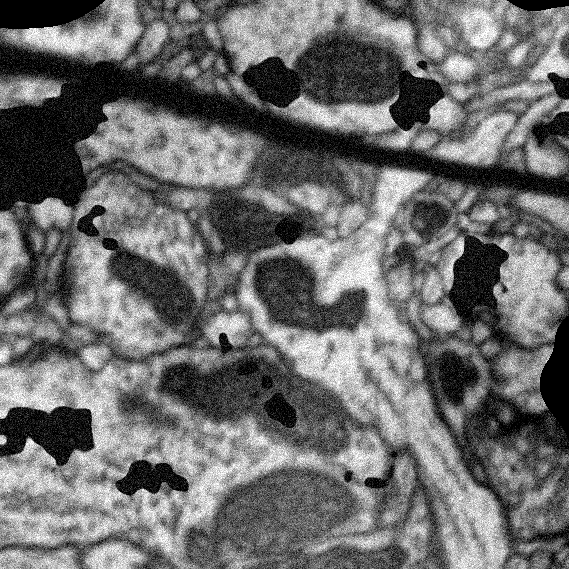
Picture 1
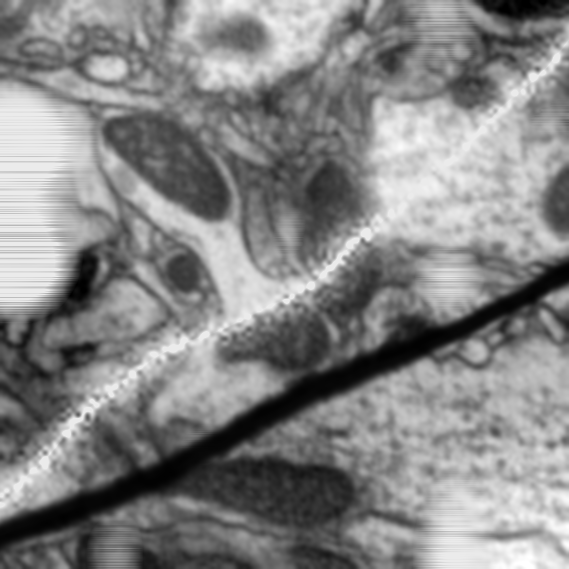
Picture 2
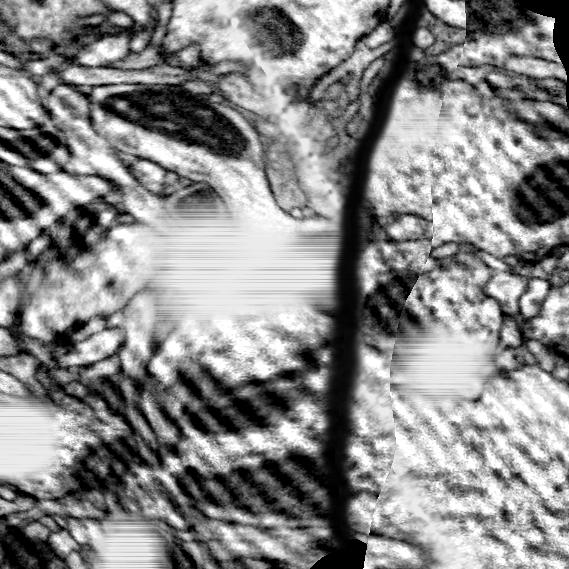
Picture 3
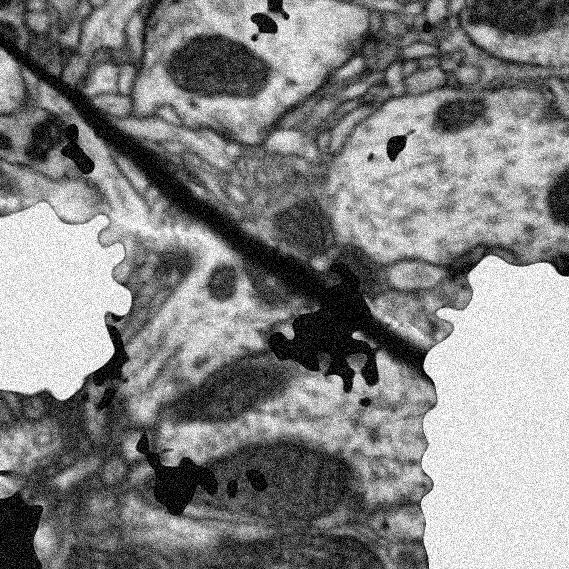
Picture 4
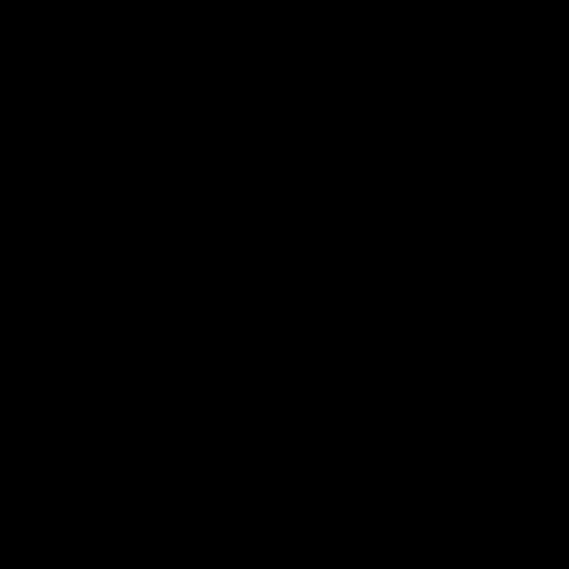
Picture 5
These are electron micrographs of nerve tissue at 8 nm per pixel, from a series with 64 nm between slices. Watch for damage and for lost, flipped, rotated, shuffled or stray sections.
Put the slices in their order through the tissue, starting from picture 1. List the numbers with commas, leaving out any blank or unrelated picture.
1, 4, 3, 2

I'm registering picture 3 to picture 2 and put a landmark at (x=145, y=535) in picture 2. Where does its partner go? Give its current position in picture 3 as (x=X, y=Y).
(x=179, y=535)

